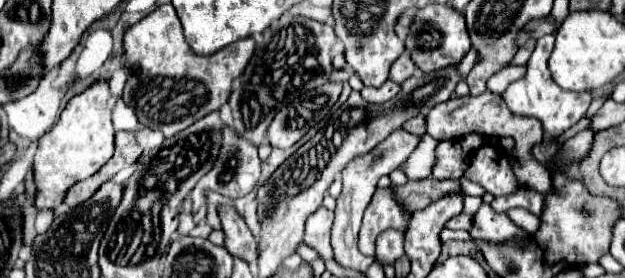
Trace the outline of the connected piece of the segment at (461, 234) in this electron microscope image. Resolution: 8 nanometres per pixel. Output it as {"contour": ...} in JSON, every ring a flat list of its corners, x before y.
{"contour":[[444,228,442,234,440,234,440,240,442,242,448,242,448,240,464,240,464,242,468,242,468,240,474,240,474,238,466,230,448,230,448,228]]}

